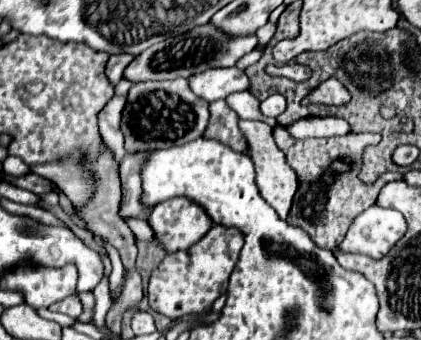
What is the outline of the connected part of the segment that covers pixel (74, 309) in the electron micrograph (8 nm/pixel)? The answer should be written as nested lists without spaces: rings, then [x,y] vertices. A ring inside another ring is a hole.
[[[73,294],[70,298],[66,298],[66,302],[70,302],[70,304],[52,304],[50,306],[50,310],[54,310],[54,312],[60,312],[60,310],[66,310],[64,314],[70,314],[72,318],[78,318],[80,314],[82,314],[82,302],[78,300],[78,296]],[[54,306],[58,306],[58,308],[54,308]]]

